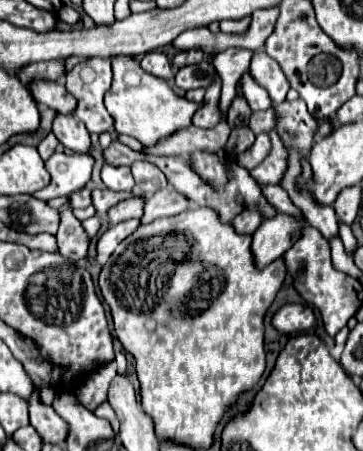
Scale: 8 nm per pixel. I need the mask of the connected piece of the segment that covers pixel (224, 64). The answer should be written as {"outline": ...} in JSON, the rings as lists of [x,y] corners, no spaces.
{"outline":[[[231,48],[225,52],[219,52],[213,56],[213,66],[219,72],[223,80],[223,90],[221,90],[221,112],[225,114],[227,108],[231,105],[233,98],[236,96],[236,86],[243,72],[249,70],[251,64],[251,50],[243,48]]]}

